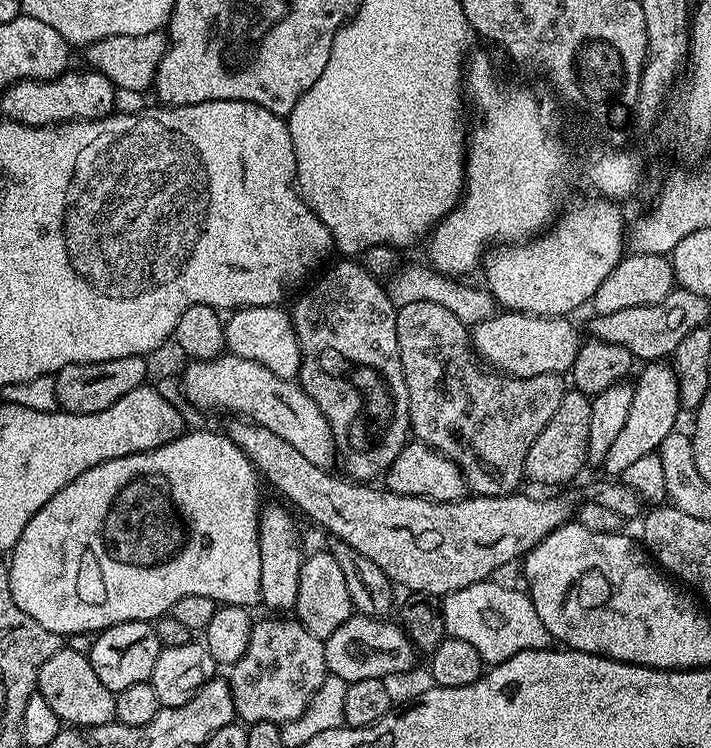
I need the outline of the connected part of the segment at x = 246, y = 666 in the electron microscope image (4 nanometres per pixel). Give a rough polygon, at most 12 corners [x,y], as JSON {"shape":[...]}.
{"shape":[[257,619],[226,679],[245,725],[296,720],[328,672],[295,619]]}

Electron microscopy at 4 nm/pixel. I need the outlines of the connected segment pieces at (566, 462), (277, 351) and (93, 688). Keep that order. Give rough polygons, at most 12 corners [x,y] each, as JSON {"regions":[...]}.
{"regions":[[[565,391],[524,474],[564,484],[585,467],[589,397]],[[269,306],[233,311],[231,355],[283,380],[300,374],[291,315]],[[61,646],[36,686],[65,725],[115,721],[116,693],[83,651]]]}

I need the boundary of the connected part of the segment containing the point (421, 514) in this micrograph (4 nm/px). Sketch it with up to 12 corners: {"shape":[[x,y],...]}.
{"shape":[[240,418],[257,473],[393,585],[440,598],[567,523],[568,498],[442,503],[314,466]]}

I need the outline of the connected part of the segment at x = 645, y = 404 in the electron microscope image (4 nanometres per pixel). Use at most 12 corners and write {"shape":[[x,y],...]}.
{"shape":[[668,362],[634,380],[630,414],[602,468],[623,477],[653,455],[682,415]]}

